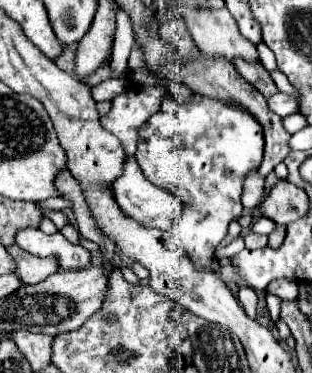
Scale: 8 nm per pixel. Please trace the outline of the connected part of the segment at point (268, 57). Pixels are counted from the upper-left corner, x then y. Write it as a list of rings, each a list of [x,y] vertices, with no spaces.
[[[261,42],[259,46],[257,46],[257,50],[259,50],[259,58],[261,58],[261,64],[271,72],[271,70],[275,70],[277,68],[277,63],[275,60],[275,54]]]

